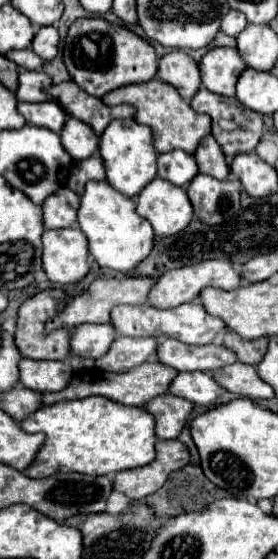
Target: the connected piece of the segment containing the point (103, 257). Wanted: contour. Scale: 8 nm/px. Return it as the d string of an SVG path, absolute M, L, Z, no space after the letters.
M87 182L85 192L81 196L81 204L77 210L77 226L87 236L89 254L103 268L111 268L117 272L133 270L143 258L149 256L153 248L153 230L145 218L135 214L135 202L131 198L123 198L117 190L111 190L107 182Z

